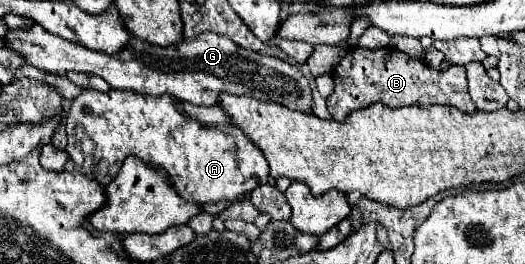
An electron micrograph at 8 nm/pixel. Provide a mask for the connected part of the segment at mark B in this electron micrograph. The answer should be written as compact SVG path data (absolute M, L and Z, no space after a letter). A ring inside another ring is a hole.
M355 47L347 51L345 57L333 69L333 81L335 81L335 93L327 99L327 105L331 117L337 121L343 121L349 113L377 101L391 107L431 103L431 105L457 107L467 113L473 113L477 109L469 97L464 66L454 64L444 72L436 71L427 67L425 61L411 59L407 53L401 53L395 47L381 47L381 49ZM455 93L463 93L465 99L451 99L451 95Z

